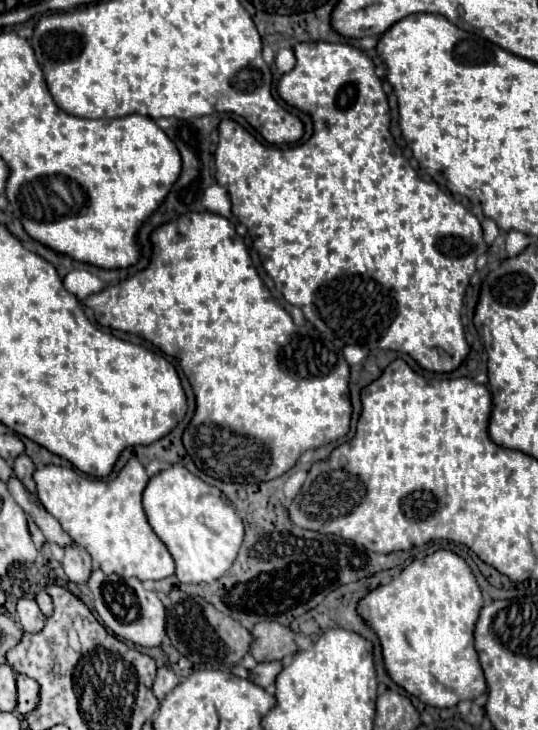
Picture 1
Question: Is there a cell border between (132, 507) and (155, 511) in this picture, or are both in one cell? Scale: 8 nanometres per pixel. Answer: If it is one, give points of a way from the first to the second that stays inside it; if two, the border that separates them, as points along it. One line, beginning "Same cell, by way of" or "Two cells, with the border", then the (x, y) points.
Two cells, with the border (151, 478), (143, 493), (143, 509), (146, 513), (148, 524), (150, 524), (156, 536), (166, 545), (168, 552), (172, 555), (175, 562), (175, 573)

